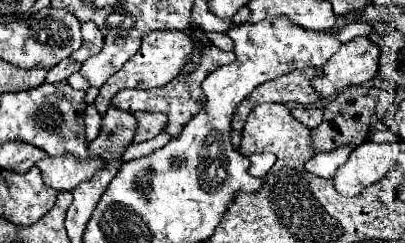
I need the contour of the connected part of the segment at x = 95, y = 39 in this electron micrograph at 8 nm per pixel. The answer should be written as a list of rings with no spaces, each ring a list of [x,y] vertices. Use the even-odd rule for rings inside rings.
[[[94,22],[82,24],[82,34],[84,34],[84,44],[82,44],[80,50],[76,50],[72,54],[72,58],[76,62],[80,62],[80,64],[86,62],[90,56],[98,54],[102,50],[102,46],[104,46],[104,34],[100,34],[100,30],[98,30],[98,26]]]

